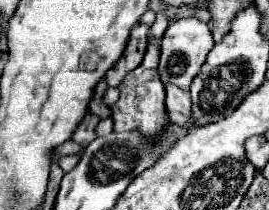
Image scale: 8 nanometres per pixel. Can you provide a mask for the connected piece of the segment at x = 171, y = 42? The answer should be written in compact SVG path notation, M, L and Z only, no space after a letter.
M181 18L169 24L165 36L161 38L161 58L159 58L159 78L163 84L181 86L181 90L189 90L193 78L197 76L201 64L205 62L209 50L213 48L213 36L205 22L197 18Z

